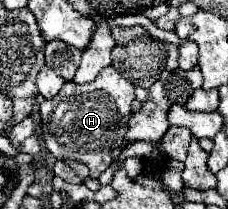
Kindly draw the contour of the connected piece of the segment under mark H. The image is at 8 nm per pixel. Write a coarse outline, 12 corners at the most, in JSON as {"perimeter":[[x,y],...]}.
{"perimeter":[[114,66],[40,104],[58,160],[98,178],[124,144],[134,86]]}

